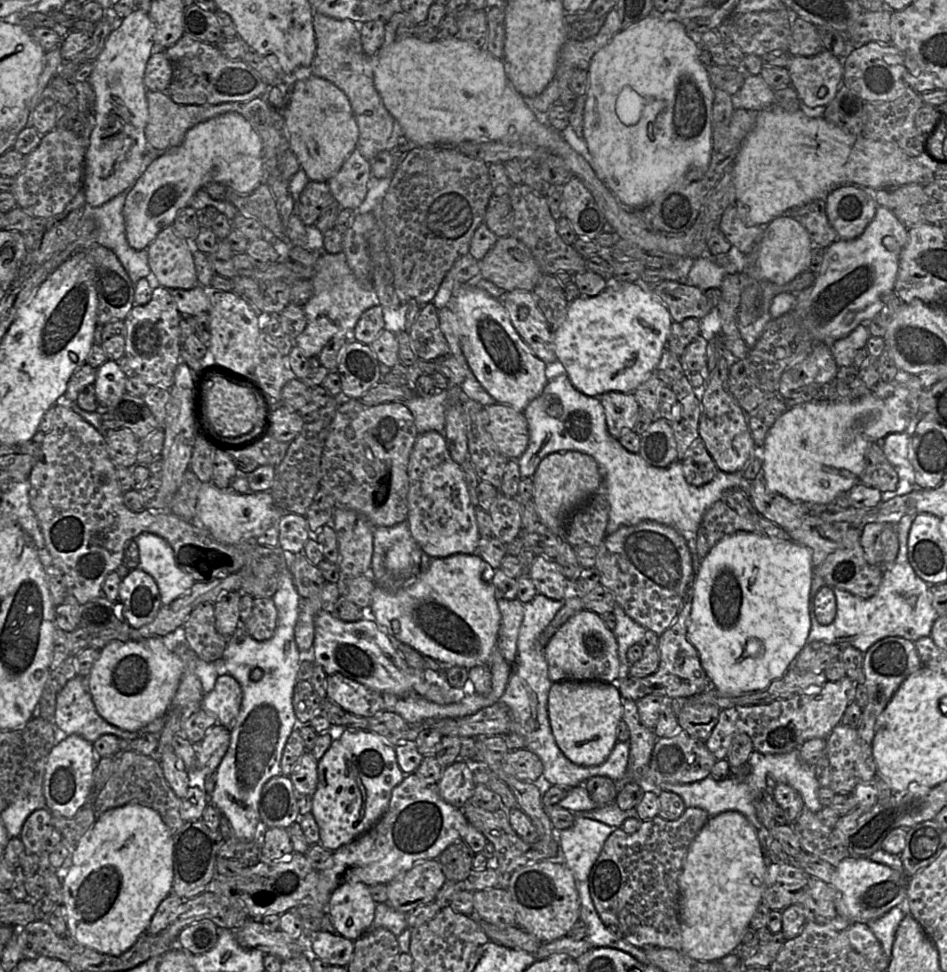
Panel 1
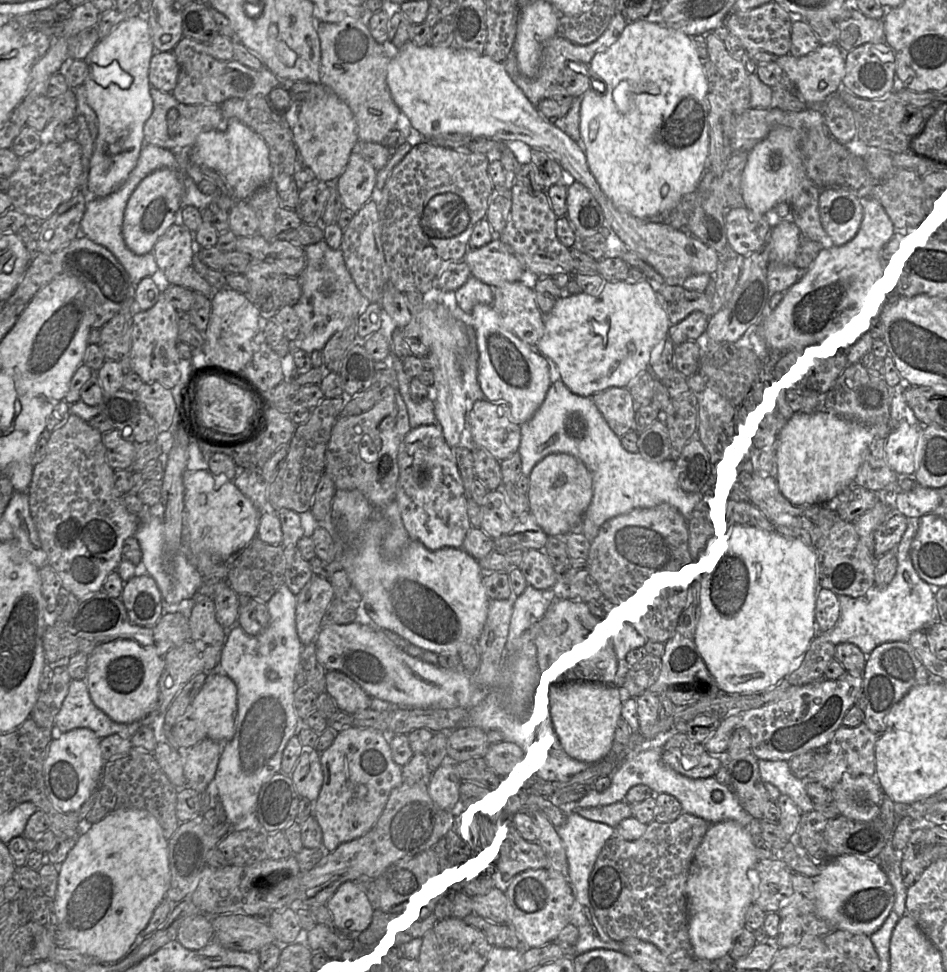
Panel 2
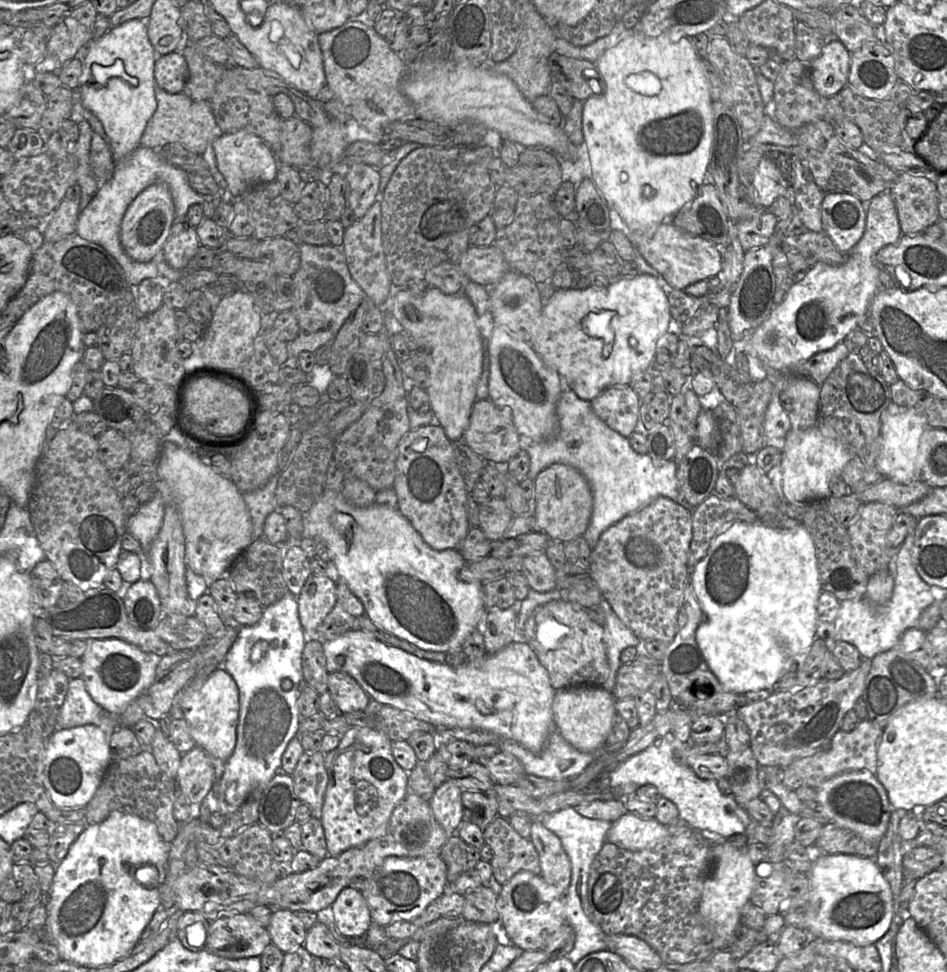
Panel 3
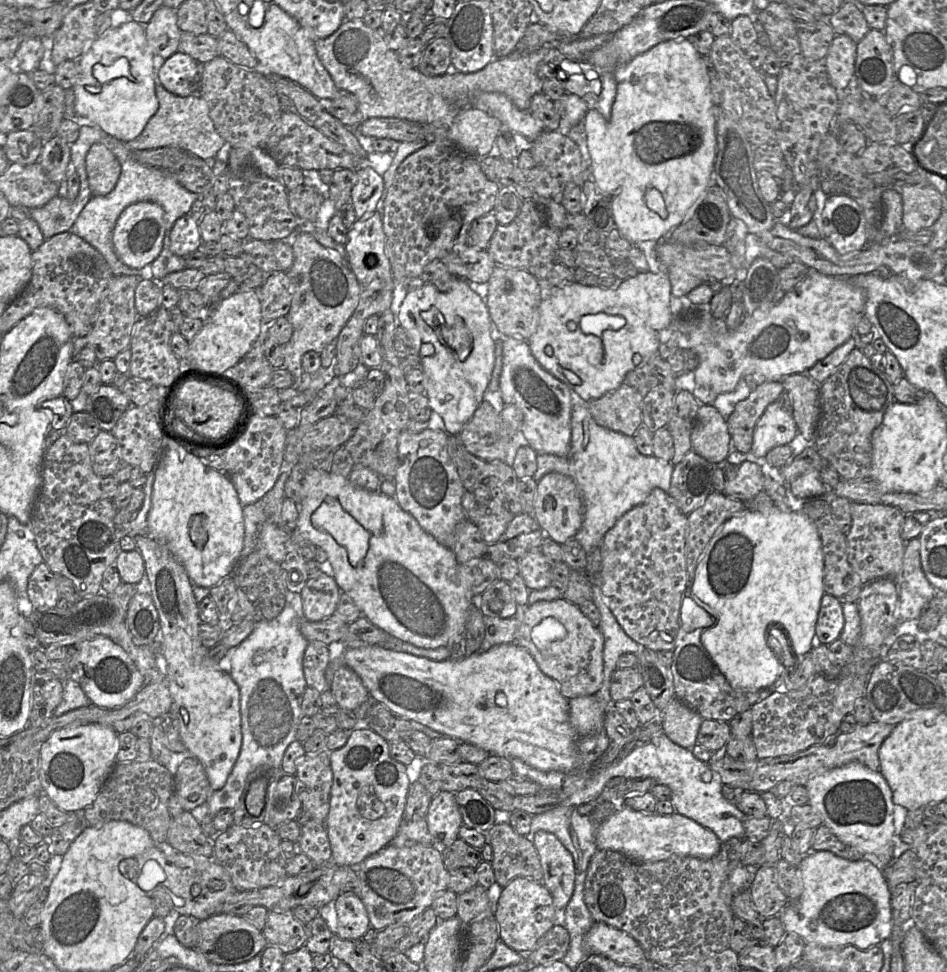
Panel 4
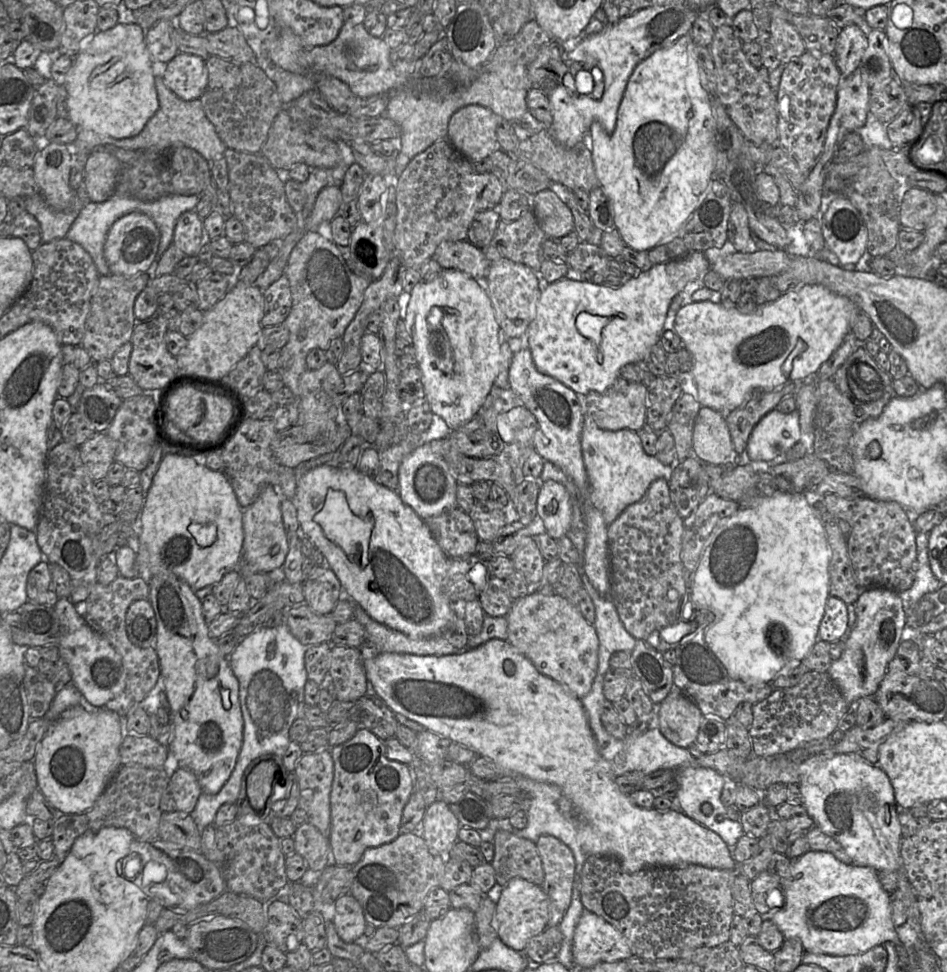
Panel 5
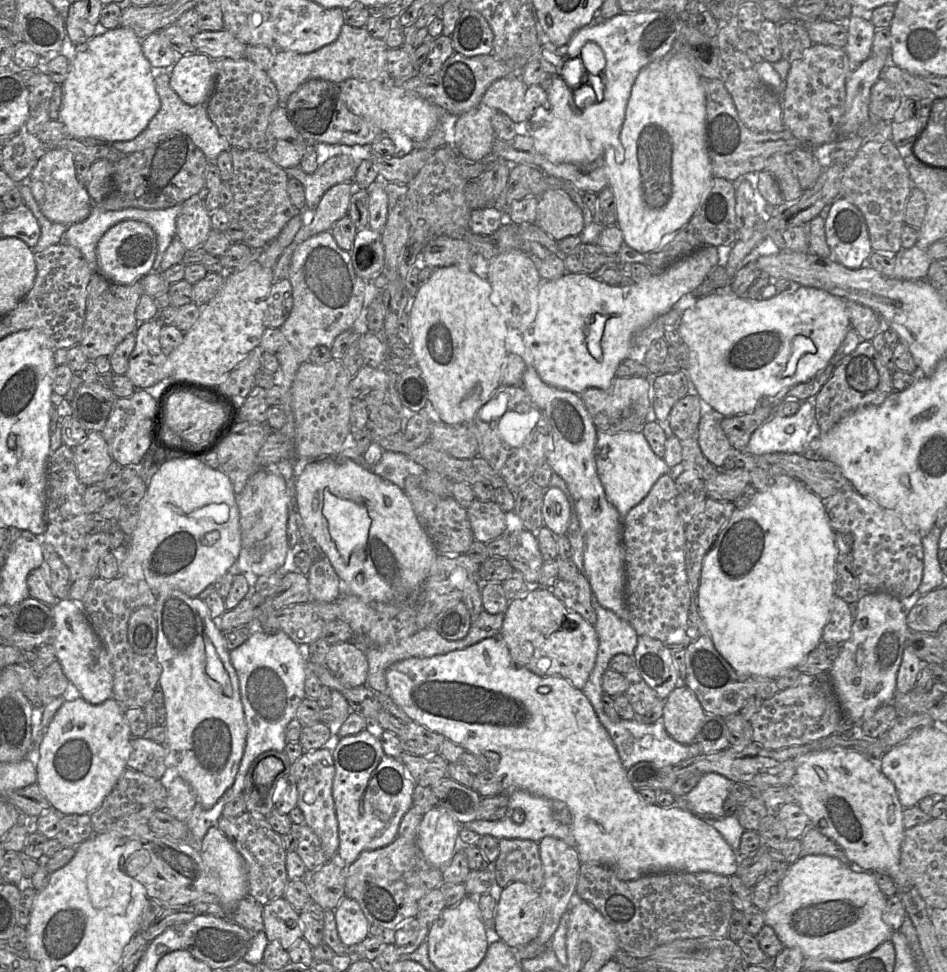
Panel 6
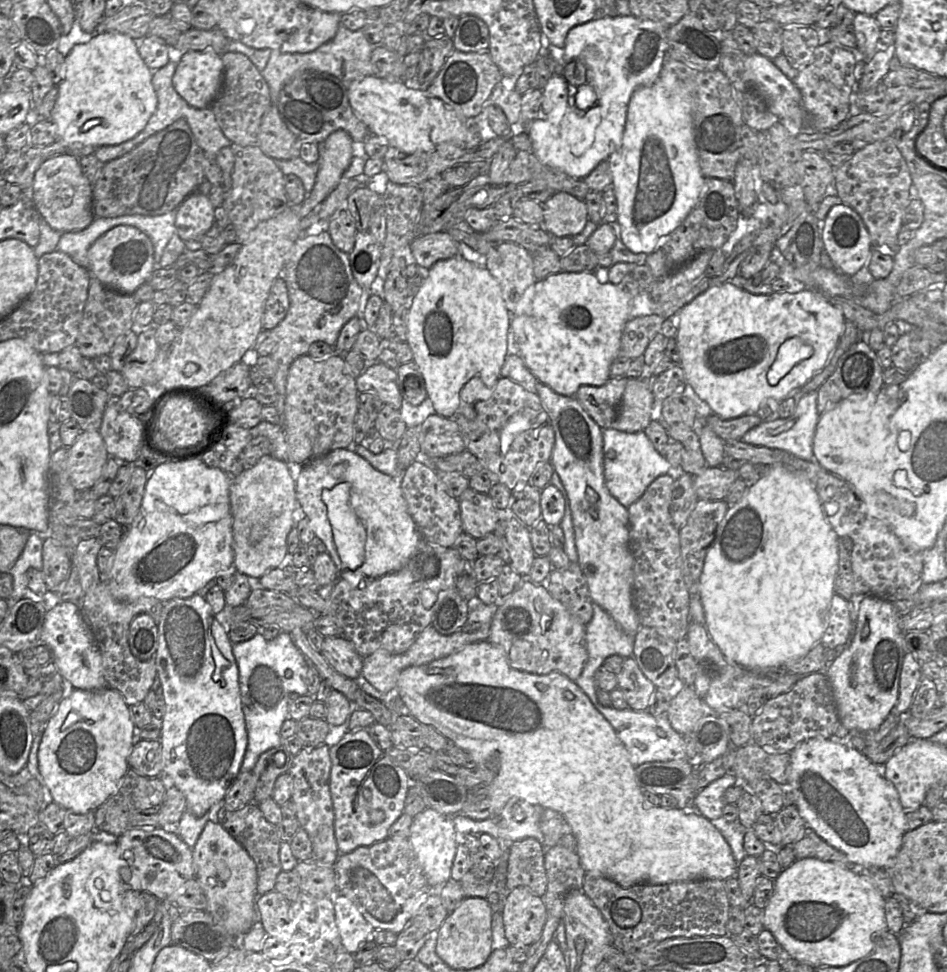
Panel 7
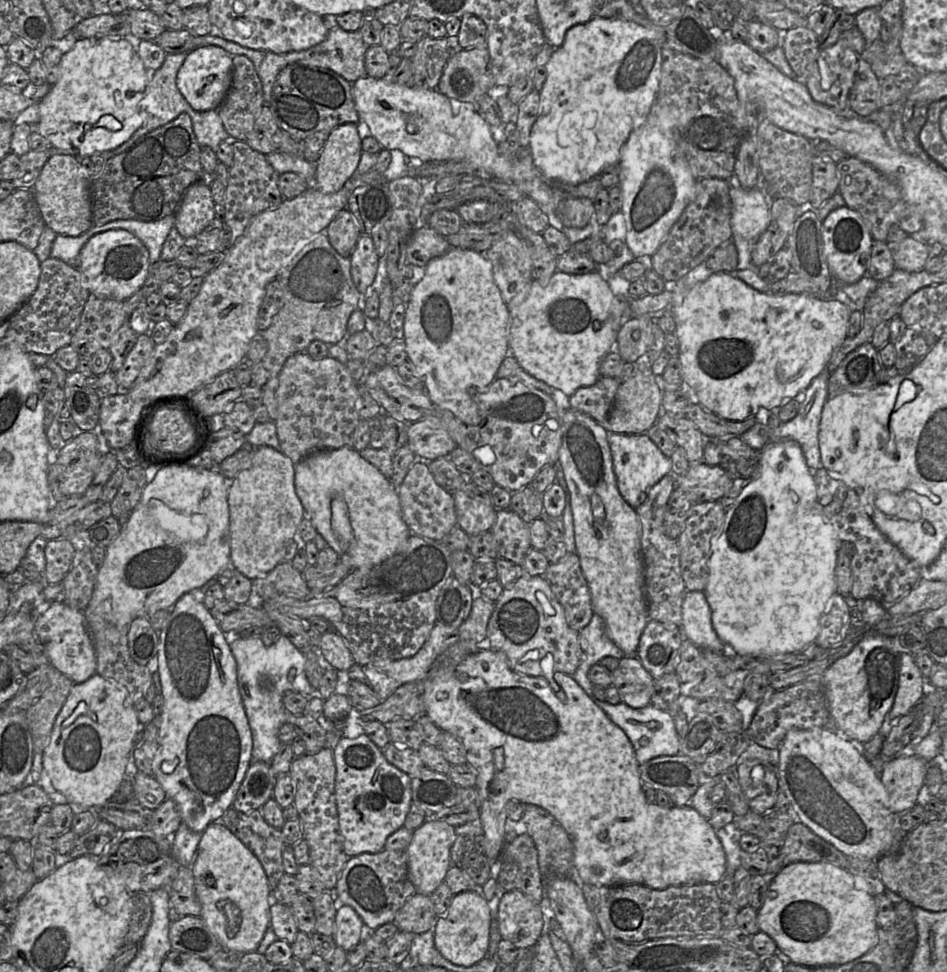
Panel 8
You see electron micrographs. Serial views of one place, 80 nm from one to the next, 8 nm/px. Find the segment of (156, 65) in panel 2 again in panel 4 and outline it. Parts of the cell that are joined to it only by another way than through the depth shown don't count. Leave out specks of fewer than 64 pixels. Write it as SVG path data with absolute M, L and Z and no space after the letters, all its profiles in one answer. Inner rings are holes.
M177 51L164 61L158 73L158 80L174 95L186 97L198 94L201 66L190 55Z

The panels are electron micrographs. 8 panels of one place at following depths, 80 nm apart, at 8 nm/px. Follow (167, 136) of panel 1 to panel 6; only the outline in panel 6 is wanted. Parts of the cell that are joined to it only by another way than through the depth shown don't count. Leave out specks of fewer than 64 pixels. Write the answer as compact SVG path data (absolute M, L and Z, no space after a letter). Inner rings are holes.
M170 69L167 72L157 74L154 78L156 91L160 98L160 109L149 121L147 127L135 138L128 141L112 141L108 146L121 151L124 154L131 154L155 143L165 133L178 130L188 135L194 144L204 153L208 161L214 162L223 151L231 147L229 142L222 137L217 126L209 118L206 105L188 105L184 103L170 86Z

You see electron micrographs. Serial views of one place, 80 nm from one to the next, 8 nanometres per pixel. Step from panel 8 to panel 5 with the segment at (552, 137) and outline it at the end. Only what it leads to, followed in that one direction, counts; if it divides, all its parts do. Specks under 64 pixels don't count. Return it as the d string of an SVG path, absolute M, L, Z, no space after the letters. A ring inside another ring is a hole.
M687 3L647 7L614 24L606 24L599 33L584 37L566 56L581 63L586 69L597 67L602 73L604 92L600 99L594 99L590 94L572 93L558 82L548 96L553 116L548 130L552 137L562 146L573 148L584 141L594 121L612 133L627 82L636 65L656 50L668 47L689 34L699 13Z

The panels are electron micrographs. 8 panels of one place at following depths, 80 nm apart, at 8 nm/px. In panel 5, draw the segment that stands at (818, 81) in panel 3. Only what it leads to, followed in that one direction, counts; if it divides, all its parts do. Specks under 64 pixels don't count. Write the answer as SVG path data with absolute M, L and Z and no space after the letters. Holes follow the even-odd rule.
M849 25L840 30L833 57L842 78L858 68L867 45L867 32L858 26Z

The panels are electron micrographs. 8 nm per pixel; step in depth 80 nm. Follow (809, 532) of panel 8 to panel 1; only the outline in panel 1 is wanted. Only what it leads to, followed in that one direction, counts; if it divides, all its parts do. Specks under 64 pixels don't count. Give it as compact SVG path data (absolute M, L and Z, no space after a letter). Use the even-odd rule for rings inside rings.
M739 532L722 538L700 561L694 579L687 637L696 648L713 688L738 696L765 690L796 665L811 630L812 553L793 540Z

